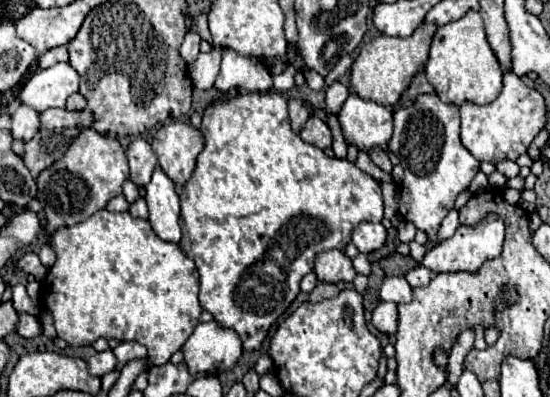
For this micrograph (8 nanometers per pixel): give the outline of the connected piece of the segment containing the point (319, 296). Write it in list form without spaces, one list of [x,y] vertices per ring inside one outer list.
[[[318,283],[312,293],[310,293],[310,303],[320,303],[324,299],[330,299],[330,297],[336,297],[340,293],[340,289],[332,283]]]

